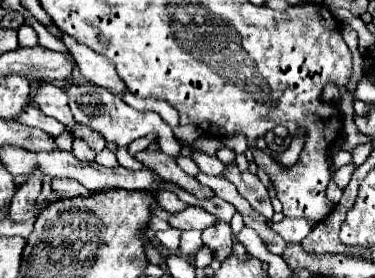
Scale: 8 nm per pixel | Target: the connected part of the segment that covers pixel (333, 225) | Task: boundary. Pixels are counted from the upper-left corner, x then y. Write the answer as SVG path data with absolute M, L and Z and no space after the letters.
M351 180L343 192L341 202L333 208L333 212L325 220L315 224L315 228L309 234L311 246L305 246L305 250L309 250L309 254L351 254L349 250L345 250L341 246L337 234L339 234L341 222L345 220L347 210L355 204L355 198L357 198L355 188L357 186L359 186L359 180Z

